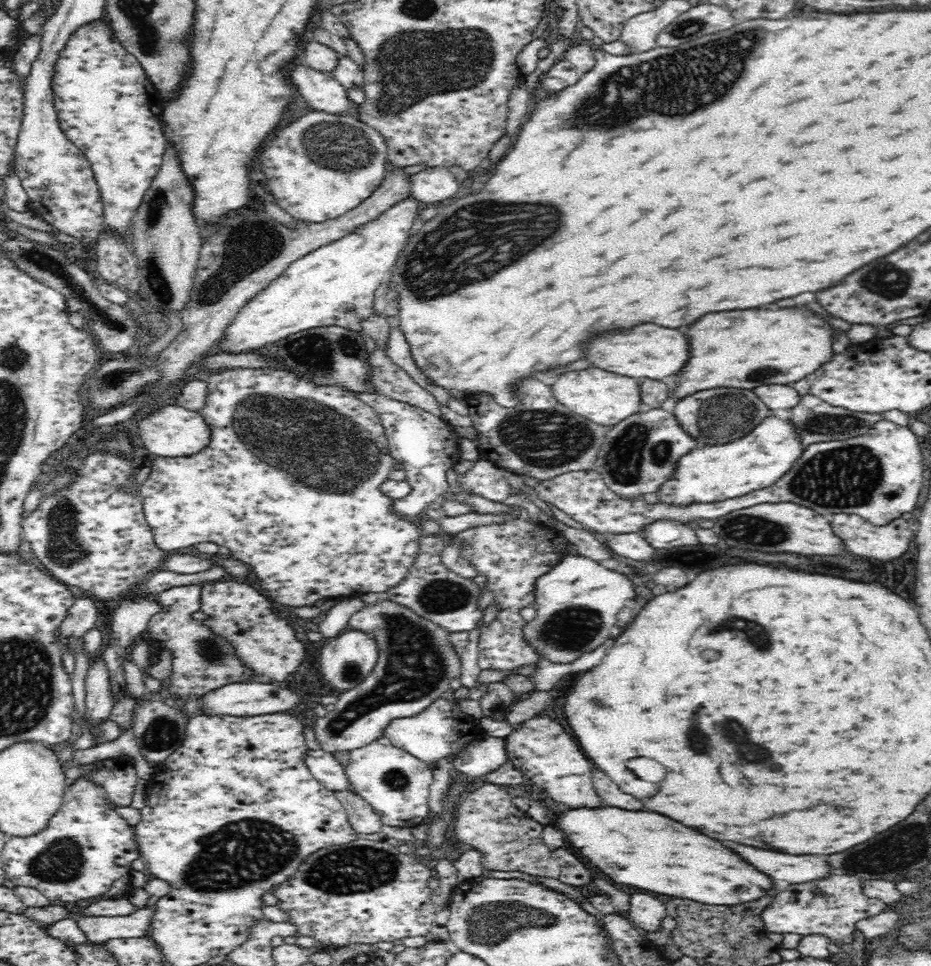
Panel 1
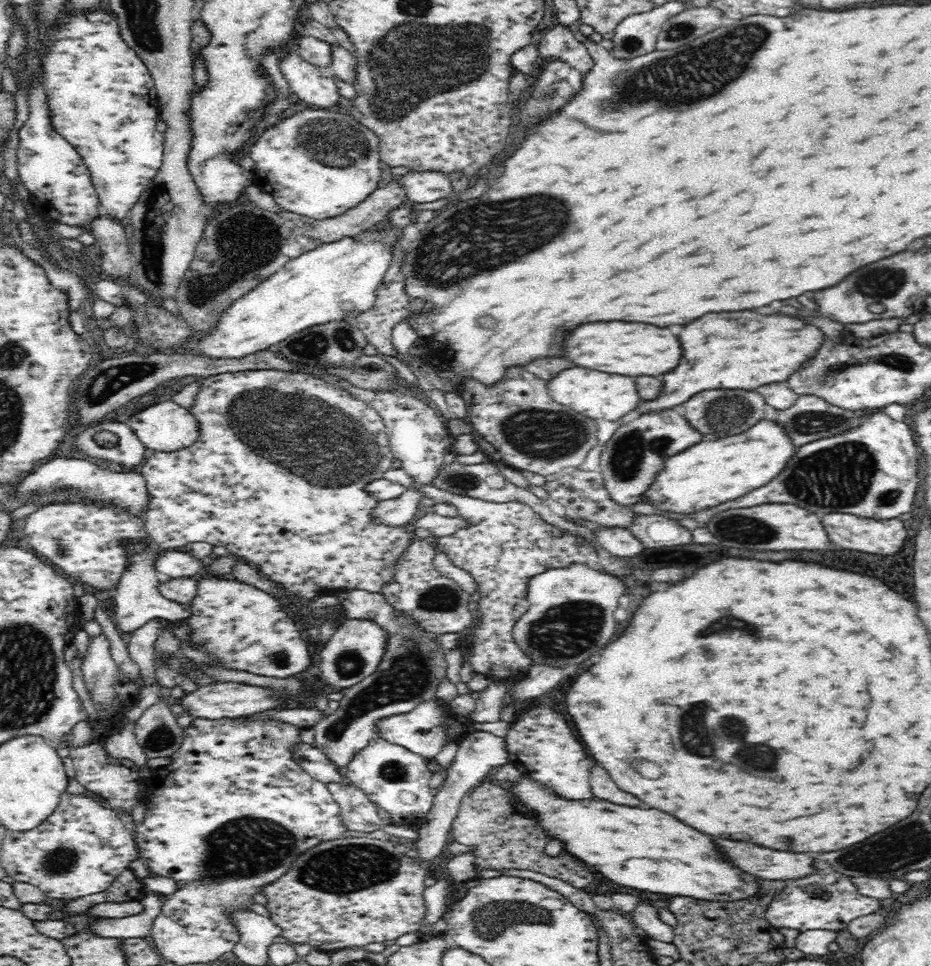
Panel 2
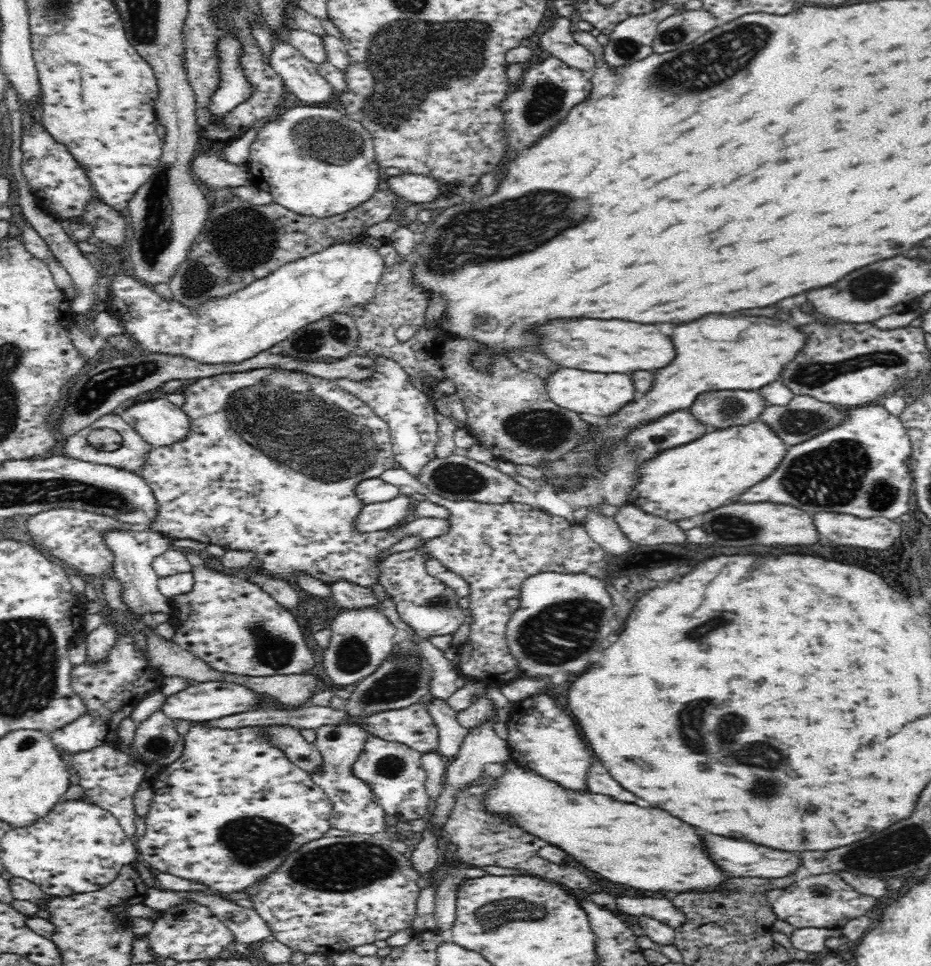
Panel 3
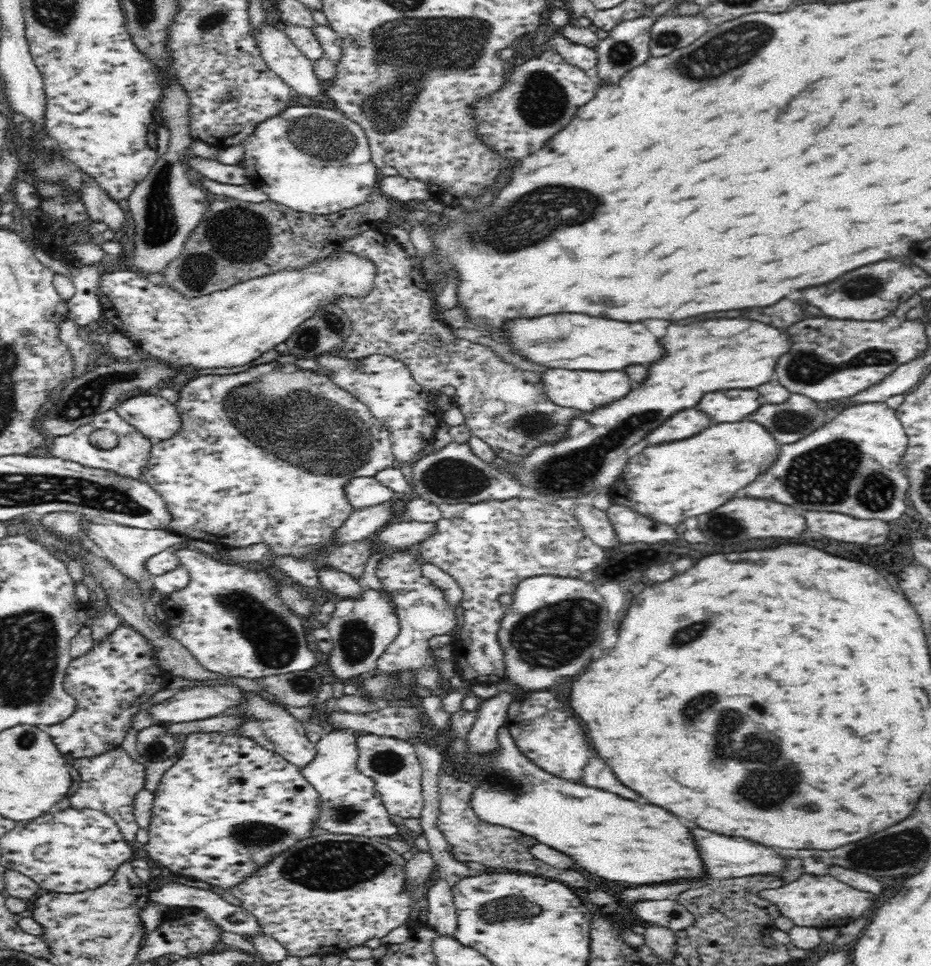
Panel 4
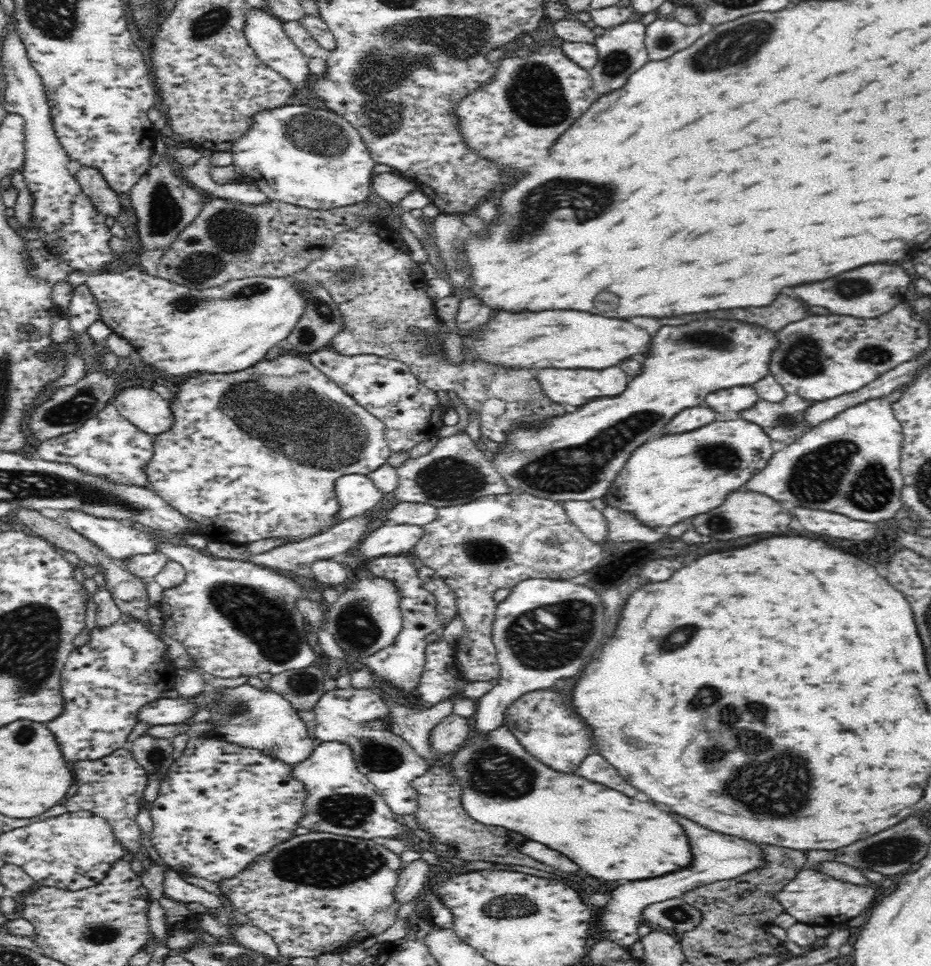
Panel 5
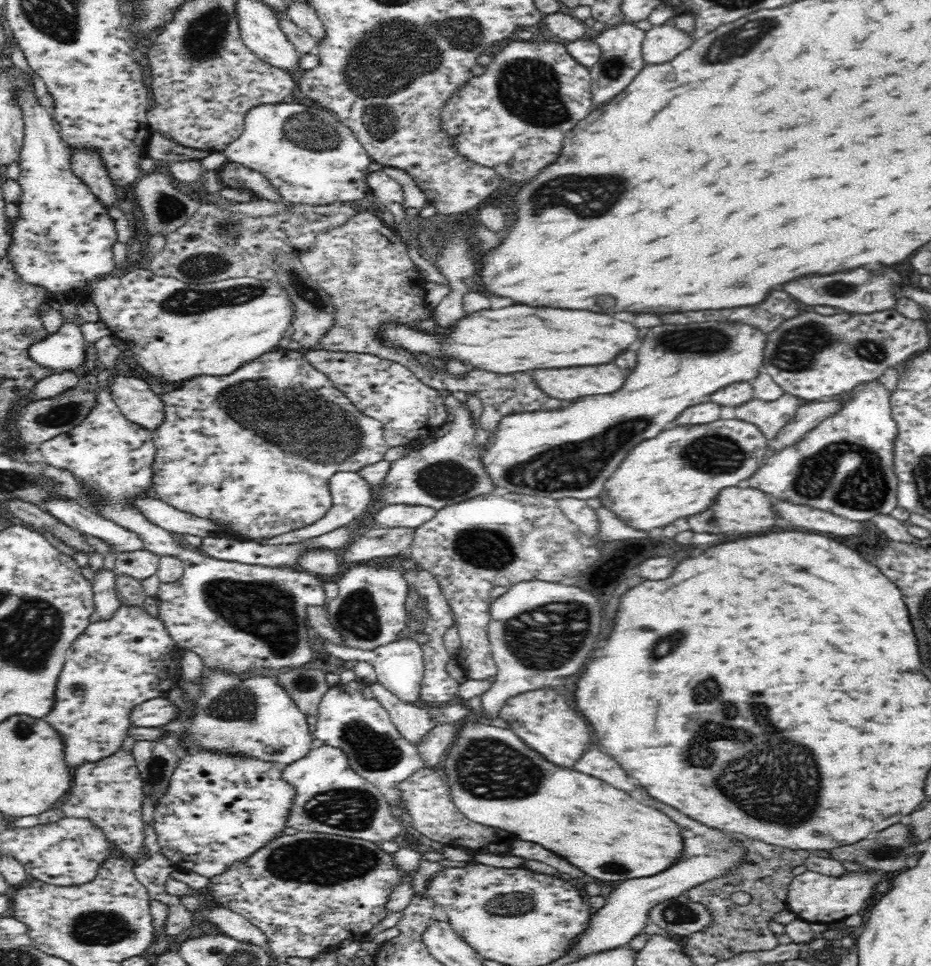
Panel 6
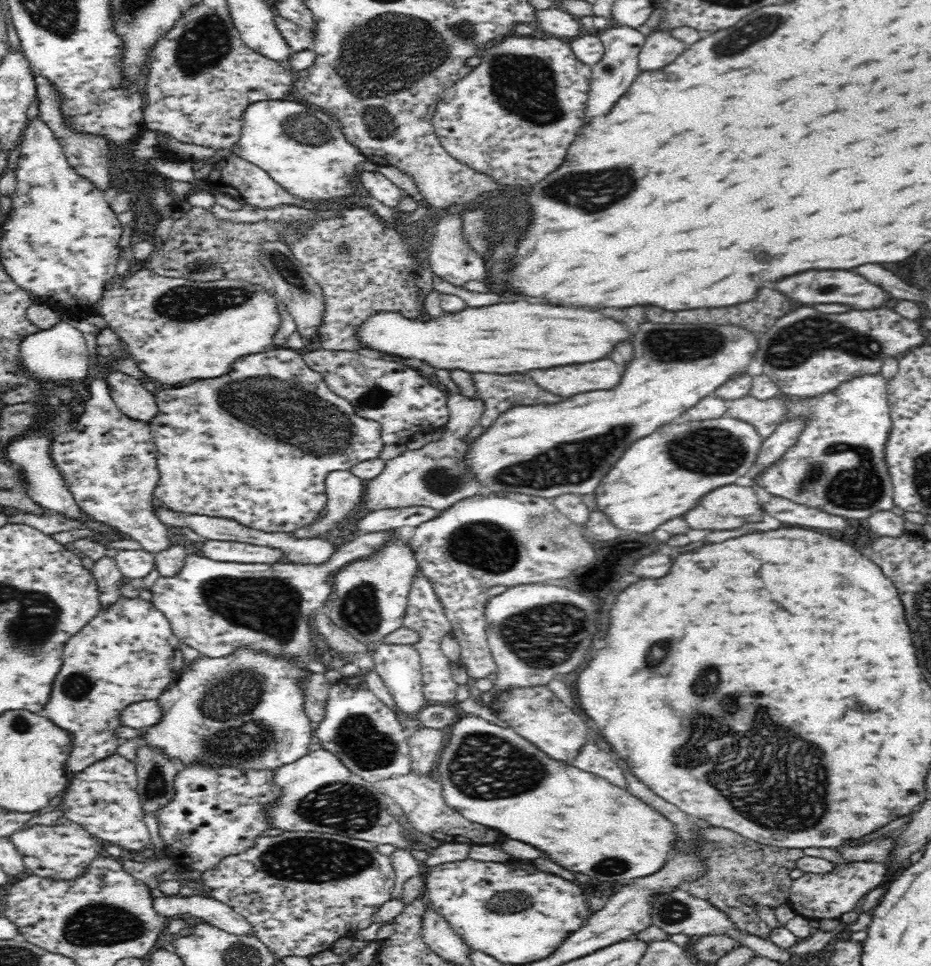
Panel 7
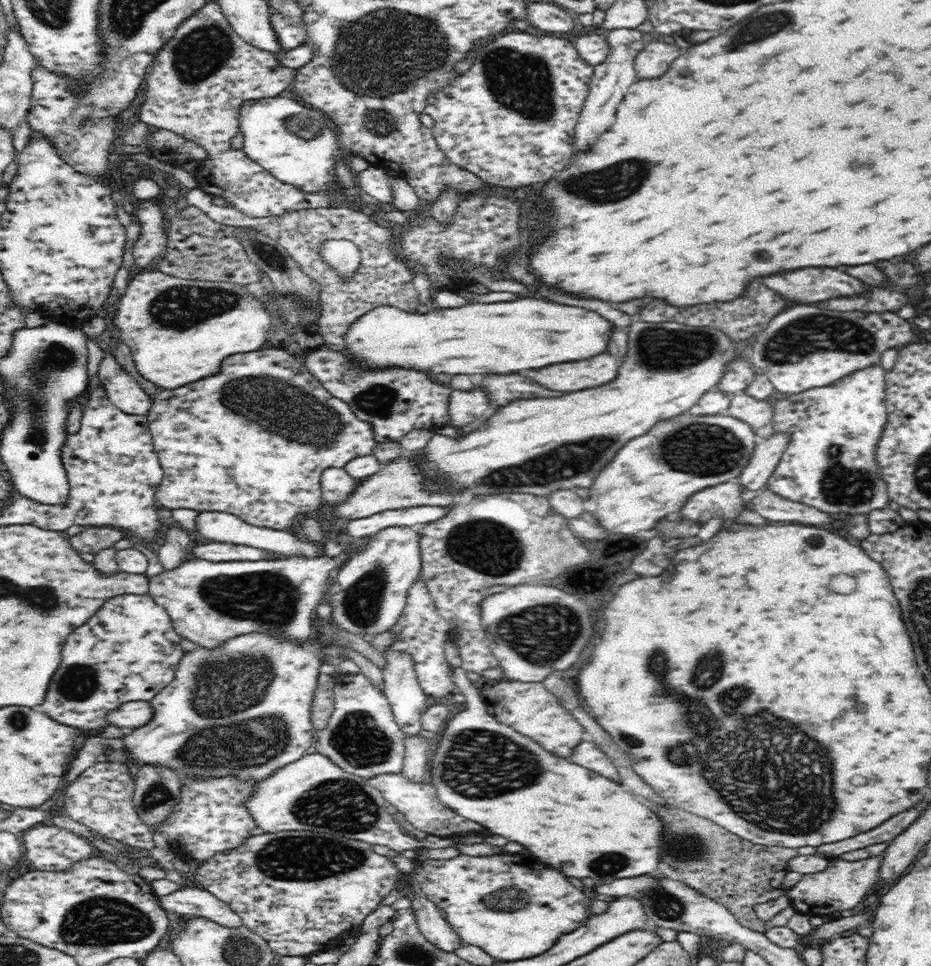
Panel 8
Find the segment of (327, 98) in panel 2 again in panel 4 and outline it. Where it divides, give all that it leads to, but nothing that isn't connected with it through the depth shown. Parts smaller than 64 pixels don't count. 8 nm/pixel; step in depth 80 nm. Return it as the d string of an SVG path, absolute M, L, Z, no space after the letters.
M265 22L257 30L254 29L254 37L261 46L262 57L268 66L282 78L282 80L294 90L294 93L302 98L318 98L326 93L327 82L316 77L314 74L314 61L306 58L300 49L287 37L284 31L272 24Z

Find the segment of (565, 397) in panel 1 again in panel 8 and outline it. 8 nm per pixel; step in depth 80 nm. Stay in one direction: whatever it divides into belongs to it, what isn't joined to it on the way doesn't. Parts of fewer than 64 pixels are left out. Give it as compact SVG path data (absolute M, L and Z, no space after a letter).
M602 354L586 362L572 362L572 364L542 368L542 370L528 370L526 376L542 384L544 388L568 394L568 392L609 385L610 382L614 382L614 378L618 378L618 370L620 370L620 362L610 354Z

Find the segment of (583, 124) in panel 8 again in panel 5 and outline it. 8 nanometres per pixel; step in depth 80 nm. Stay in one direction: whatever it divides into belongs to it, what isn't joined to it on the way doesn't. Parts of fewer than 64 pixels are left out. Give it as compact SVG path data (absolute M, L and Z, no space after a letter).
M634 18L611 29L606 29L604 34L594 40L599 59L596 66L588 71L594 81L594 89L598 91L598 96L621 87L627 78L638 70L638 67L644 66L649 61L648 49L645 45L646 30L647 27L642 24L640 18Z

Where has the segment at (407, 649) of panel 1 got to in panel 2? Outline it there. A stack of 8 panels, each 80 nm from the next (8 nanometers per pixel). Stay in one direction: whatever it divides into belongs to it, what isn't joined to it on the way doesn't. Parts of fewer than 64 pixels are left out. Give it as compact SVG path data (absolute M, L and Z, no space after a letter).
M346 590L335 595L340 606L346 609L348 620L377 624L385 632L386 641L385 653L370 677L342 690L338 710L329 712L312 726L317 750L344 768L354 754L374 740L376 728L382 720L398 714L409 714L423 702L439 700L437 693L442 682L447 680L448 662L446 650L438 643L438 634L427 631L412 615L396 609L382 593Z

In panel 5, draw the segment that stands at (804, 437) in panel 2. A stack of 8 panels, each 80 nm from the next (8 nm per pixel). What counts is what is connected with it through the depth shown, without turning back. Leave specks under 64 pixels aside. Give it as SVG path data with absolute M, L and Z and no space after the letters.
M787 394L782 402L760 400L750 410L739 413L740 418L758 423L770 438L778 442L796 440L813 426L806 419L806 410L814 402L797 394Z

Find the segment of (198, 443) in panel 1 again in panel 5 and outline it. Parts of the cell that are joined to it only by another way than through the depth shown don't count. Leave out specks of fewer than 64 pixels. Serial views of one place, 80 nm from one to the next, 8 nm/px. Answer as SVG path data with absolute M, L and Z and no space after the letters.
M132 386L122 388L112 404L118 412L152 439L174 426L174 413L170 401L153 388Z

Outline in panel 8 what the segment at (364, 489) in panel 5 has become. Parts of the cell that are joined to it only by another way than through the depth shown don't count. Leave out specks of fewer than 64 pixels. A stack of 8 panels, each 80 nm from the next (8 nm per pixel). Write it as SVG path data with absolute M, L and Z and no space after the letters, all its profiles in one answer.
M330 468L321 476L322 494L326 508L338 508L348 502L356 492L360 482L352 477L345 469Z

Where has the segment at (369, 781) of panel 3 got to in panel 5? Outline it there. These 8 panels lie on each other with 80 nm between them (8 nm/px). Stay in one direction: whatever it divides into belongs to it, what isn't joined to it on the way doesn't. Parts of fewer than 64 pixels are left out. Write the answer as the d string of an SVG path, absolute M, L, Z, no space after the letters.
M335 689L326 692L313 711L316 713L316 738L322 742L341 740L349 744L358 770L374 784L392 814L403 817L415 816L419 812L418 789L413 783L416 778L424 776L429 766L401 736L382 725L382 718L390 711L380 696L374 696L370 690Z

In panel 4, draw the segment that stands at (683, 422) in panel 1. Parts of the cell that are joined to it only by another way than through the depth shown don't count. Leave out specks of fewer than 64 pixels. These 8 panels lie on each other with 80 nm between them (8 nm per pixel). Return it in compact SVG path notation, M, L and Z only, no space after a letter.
M757 389L719 390L704 394L695 409L709 417L713 424L724 425L750 419L764 403L766 399Z

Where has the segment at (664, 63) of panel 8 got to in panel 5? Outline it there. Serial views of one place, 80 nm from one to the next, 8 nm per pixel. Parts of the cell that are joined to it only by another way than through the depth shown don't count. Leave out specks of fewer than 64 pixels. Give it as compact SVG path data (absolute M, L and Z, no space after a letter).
M673 17L656 19L646 30L645 45L649 59L665 59L677 50L696 42L708 29L700 20L698 24L682 24Z

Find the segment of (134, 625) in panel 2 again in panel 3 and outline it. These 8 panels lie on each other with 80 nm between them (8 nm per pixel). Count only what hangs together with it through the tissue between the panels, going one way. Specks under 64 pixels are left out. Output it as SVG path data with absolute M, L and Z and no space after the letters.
M135 527L132 532L108 532L108 534L102 534L106 537L106 543L112 547L112 551L114 551L114 555L116 555L116 564L114 564L115 570L115 578L119 580L119 592L121 596L121 601L124 603L125 610L129 612L126 615L126 622L132 622L132 620L142 620L145 617L148 617L151 614L165 614L170 617L174 612L178 612L178 610L174 609L172 611L172 599L165 597L160 589L157 588L158 580L160 580L160 576L154 570L152 566L152 562L154 562L154 558L158 558L160 554L164 554L168 549L172 548L172 542L169 540L165 540L156 534L155 532L150 532L148 528L137 528Z

